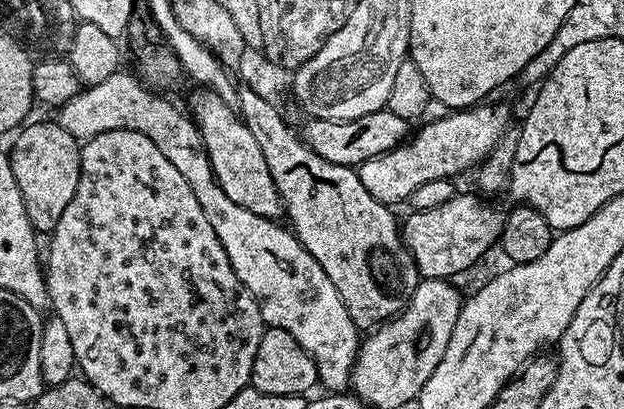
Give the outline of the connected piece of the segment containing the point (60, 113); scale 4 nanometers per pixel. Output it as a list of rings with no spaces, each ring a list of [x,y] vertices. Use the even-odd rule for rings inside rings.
[[[118,72],[110,76],[107,80],[102,80],[102,84],[84,86],[80,93],[75,94],[66,104],[62,104],[55,111],[55,125],[61,130],[70,132],[76,141],[83,144],[89,142],[94,136],[102,132],[114,132],[115,130],[133,130],[142,132],[150,140],[154,140],[154,145],[158,147],[158,152],[182,172],[186,184],[190,184],[190,192],[198,196],[198,204],[202,204],[202,212],[206,220],[210,220],[210,228],[214,228],[214,236],[222,240],[222,248],[226,248],[226,256],[230,256],[230,264],[234,272],[238,272],[238,280],[256,298],[258,308],[264,317],[265,327],[273,326],[282,328],[302,344],[302,348],[314,360],[316,365],[316,376],[319,385],[328,392],[344,392],[352,385],[352,365],[356,363],[356,353],[360,351],[362,341],[361,331],[356,329],[354,320],[350,320],[350,312],[346,312],[346,304],[342,304],[342,296],[338,296],[338,288],[330,284],[330,276],[322,272],[322,264],[306,252],[306,248],[296,239],[296,235],[291,229],[284,230],[279,225],[279,221],[263,218],[246,208],[242,204],[234,204],[226,192],[216,182],[214,172],[210,168],[210,160],[206,148],[202,144],[202,136],[198,132],[195,122],[187,113],[184,114],[172,102],[167,102],[155,89],[149,88],[135,73],[124,74]]]

